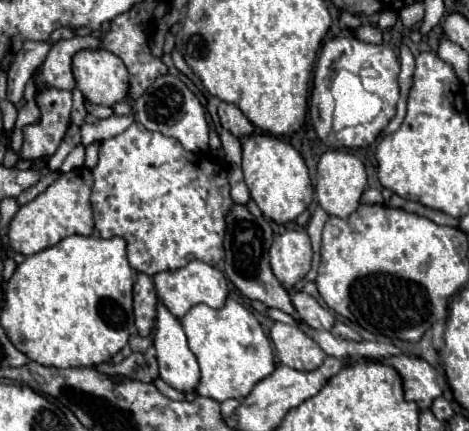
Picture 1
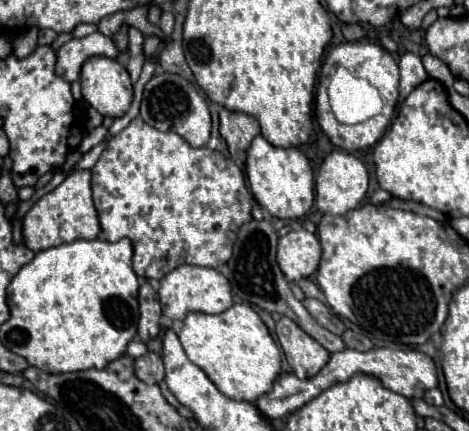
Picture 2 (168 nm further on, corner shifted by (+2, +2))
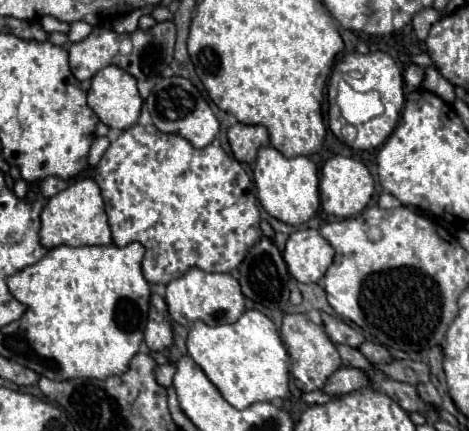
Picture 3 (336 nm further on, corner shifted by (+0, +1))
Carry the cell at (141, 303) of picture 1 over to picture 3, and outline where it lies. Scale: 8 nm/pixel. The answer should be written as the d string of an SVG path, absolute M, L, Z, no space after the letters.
M152 294L150 298L150 316L148 316L146 332L144 332L144 342L152 352L164 350L172 344L170 316L166 312L164 298L158 294Z

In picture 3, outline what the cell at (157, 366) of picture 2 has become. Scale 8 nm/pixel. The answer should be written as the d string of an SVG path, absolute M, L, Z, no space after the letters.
M160 364L156 366L156 380L160 386L170 386L172 384L172 376L174 376L174 366L172 364Z

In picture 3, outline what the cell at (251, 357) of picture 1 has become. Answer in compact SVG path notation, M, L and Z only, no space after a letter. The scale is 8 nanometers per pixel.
M246 310L236 322L222 326L194 322L186 338L186 348L220 394L238 410L244 410L254 402L290 398L288 352L272 320L258 310Z

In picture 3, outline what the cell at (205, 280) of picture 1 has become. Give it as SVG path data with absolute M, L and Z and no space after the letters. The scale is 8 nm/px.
M190 268L184 276L172 280L166 286L166 306L168 314L174 322L182 326L190 326L196 320L202 320L210 326L214 324L230 324L238 320L238 316L244 312L244 296L240 292L240 284L230 274L208 274L200 268Z

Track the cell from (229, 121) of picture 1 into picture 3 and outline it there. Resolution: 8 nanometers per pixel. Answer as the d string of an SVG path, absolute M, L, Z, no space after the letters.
M236 122L228 128L228 140L238 162L252 164L256 160L256 152L262 146L268 146L268 130L264 126L248 126Z

